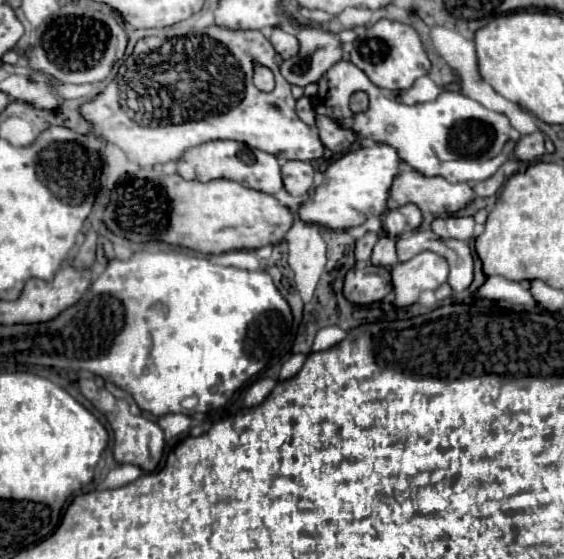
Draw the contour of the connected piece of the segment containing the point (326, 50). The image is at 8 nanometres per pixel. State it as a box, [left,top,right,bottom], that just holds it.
[280,27,342,87]

